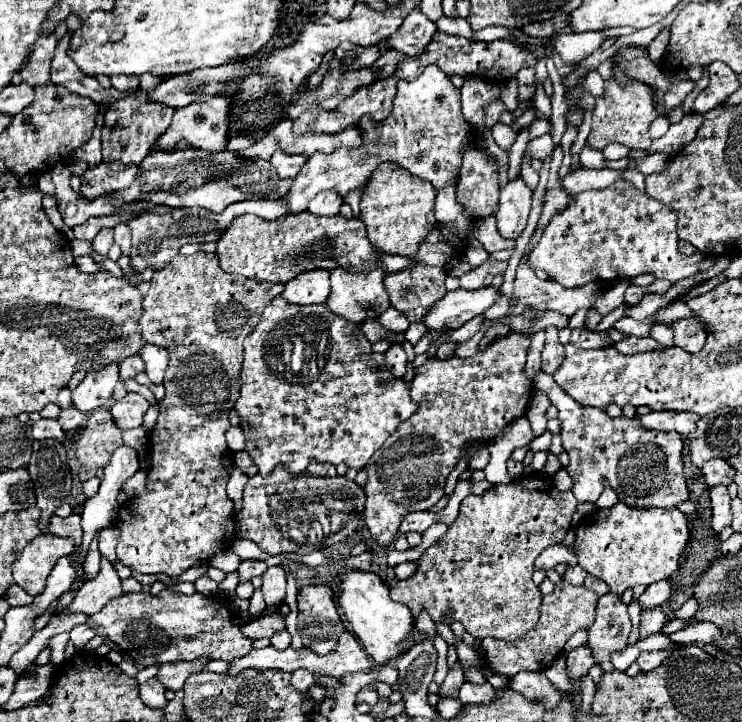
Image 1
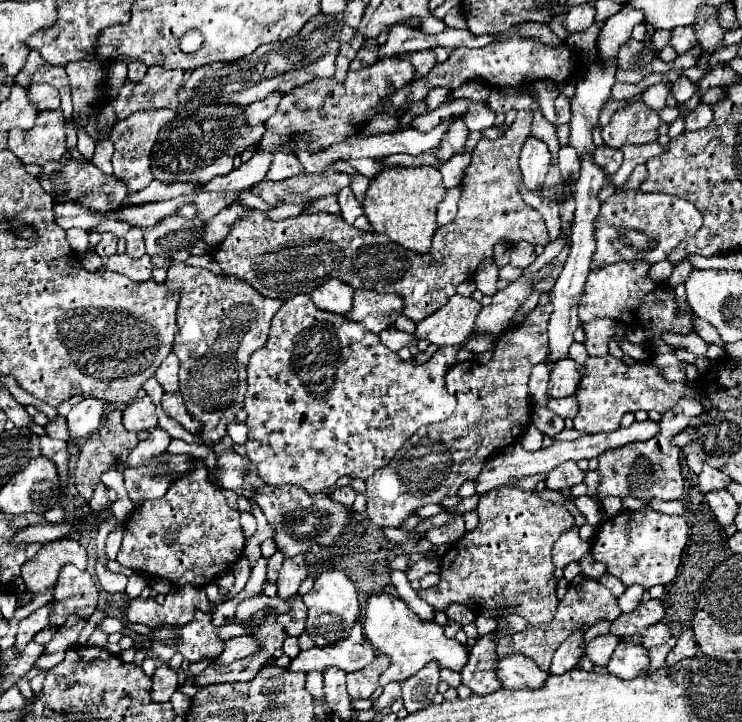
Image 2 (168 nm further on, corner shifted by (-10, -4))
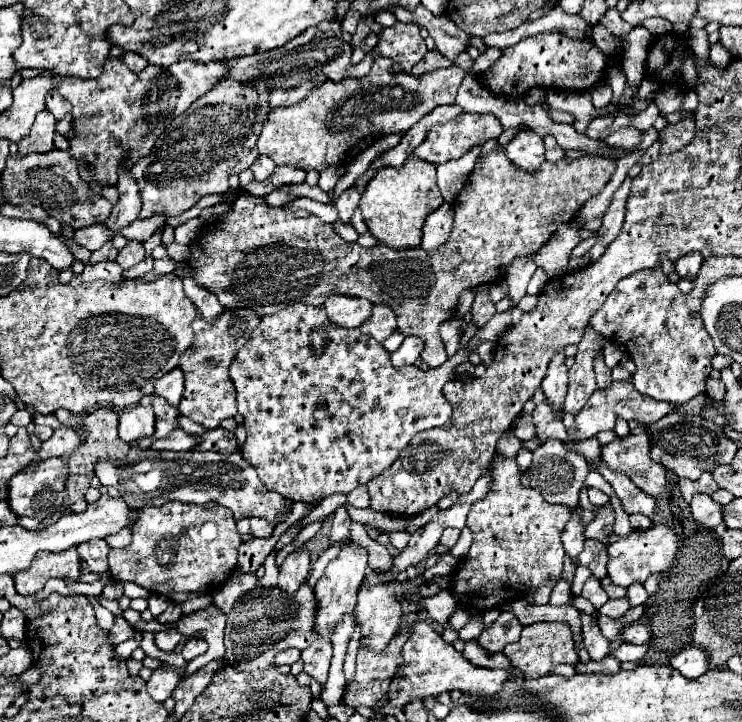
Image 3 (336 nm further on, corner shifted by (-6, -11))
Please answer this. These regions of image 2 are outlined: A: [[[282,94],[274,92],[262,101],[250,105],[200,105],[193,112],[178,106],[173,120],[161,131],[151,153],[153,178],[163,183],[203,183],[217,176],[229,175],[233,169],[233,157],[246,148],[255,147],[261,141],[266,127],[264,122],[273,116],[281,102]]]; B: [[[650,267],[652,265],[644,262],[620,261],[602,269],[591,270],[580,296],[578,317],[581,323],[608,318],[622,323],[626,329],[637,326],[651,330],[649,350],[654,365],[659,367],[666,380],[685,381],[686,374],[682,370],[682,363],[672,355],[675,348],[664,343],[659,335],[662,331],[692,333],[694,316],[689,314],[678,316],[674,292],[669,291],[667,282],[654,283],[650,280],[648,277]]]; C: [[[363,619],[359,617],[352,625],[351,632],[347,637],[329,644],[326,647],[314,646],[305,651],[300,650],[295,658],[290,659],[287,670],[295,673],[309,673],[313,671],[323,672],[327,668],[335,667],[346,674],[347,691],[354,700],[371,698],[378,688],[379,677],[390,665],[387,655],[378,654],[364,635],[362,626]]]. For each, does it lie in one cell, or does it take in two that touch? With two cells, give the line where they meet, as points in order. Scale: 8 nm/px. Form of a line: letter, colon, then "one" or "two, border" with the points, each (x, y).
A: two, border (243, 107), (241, 113), (247, 125), (251, 127), (260, 123), (263, 124)
B: one
C: two, border (378, 654), (369, 664), (346, 674)

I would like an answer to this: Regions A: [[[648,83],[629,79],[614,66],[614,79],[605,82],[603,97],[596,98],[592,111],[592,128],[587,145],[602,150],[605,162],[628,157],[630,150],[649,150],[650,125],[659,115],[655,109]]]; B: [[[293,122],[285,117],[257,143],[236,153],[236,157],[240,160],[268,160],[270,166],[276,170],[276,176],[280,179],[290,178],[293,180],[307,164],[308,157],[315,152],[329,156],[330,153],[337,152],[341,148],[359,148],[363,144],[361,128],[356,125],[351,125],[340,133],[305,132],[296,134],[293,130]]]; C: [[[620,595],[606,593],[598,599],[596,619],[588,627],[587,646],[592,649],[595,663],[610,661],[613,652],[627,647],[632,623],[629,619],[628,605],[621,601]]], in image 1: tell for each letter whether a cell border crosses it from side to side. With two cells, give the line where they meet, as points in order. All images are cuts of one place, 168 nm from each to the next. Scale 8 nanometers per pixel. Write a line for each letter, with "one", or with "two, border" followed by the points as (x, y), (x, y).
A: two, border (601, 149), (609, 142), (624, 144), (630, 149)
B: two, border (307, 158), (304, 154), (291, 154), (278, 149), (267, 159)
C: one

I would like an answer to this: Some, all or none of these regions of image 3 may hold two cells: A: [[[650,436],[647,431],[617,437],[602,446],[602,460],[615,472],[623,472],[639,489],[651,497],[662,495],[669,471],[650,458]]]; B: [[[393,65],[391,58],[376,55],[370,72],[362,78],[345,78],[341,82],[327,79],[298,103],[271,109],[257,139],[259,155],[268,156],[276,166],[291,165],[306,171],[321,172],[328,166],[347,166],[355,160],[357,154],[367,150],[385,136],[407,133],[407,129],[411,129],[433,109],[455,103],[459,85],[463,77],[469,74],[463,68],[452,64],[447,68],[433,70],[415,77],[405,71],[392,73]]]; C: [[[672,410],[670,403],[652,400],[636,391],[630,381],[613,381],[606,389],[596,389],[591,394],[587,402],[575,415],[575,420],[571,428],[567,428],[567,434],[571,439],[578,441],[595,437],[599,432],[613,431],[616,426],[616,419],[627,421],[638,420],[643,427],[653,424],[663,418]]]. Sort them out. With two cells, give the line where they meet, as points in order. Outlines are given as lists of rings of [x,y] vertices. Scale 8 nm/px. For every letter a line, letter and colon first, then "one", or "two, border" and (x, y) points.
A: one
B: one
C: one

